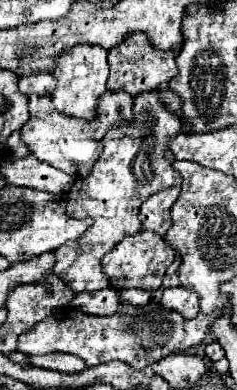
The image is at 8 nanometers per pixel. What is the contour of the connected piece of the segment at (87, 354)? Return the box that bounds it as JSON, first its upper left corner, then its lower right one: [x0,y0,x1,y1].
[19,304,211,368]

